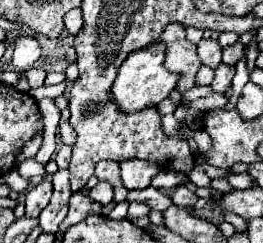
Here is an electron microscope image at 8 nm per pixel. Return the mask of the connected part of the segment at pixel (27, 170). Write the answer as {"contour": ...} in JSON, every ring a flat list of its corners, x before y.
{"contour":[[27,159,27,161,23,161,23,163,17,167,17,171,19,171,19,175,25,177,25,179,29,179,29,177,33,177,33,175,43,177,43,175,45,175,45,165,37,163,35,159]]}

